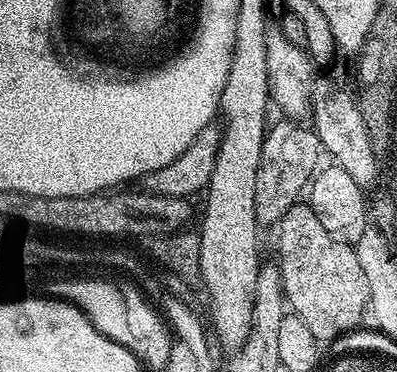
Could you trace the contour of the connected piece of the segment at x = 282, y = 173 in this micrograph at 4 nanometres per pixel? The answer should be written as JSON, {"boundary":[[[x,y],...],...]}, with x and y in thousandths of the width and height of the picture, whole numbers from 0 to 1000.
{"boundary":[[[741,320],[710,325],[678,339],[668,355],[660,390],[660,422],[652,425],[650,462],[642,478],[640,562],[652,608],[693,608],[708,583],[728,567],[753,524],[773,505],[788,478],[801,427],[811,419],[811,392],[796,355],[761,339]]]}

